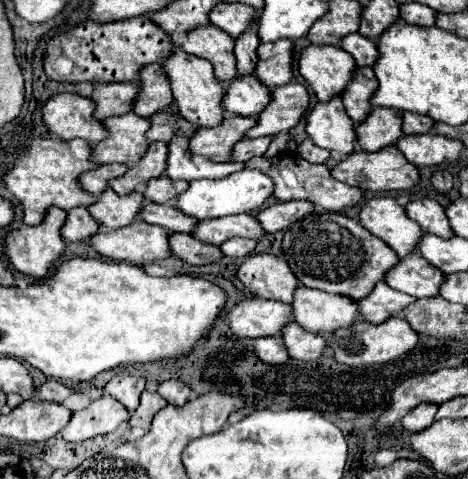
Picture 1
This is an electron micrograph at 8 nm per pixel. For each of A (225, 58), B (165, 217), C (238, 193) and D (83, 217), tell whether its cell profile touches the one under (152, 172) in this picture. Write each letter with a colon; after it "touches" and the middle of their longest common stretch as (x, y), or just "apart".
A: apart
B: apart
C: apart
D: apart

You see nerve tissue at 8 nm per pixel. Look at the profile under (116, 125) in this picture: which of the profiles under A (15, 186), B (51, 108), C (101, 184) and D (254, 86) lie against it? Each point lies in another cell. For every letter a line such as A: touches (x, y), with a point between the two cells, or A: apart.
A: touches (91, 157)
B: touches (107, 135)
C: touches (114, 162)
D: apart

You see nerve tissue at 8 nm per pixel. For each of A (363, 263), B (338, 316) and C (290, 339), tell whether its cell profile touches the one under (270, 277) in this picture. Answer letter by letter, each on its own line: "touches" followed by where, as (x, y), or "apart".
A: touches (291, 269)
B: touches (293, 293)
C: apart

